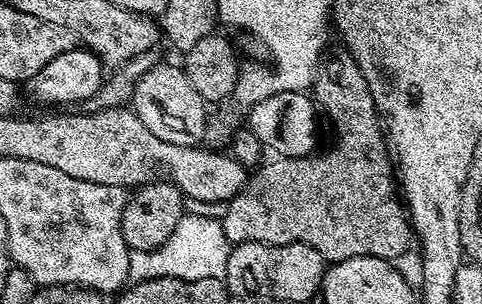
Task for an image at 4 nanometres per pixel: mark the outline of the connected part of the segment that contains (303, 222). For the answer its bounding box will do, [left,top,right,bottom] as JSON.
[237,47,413,263]

